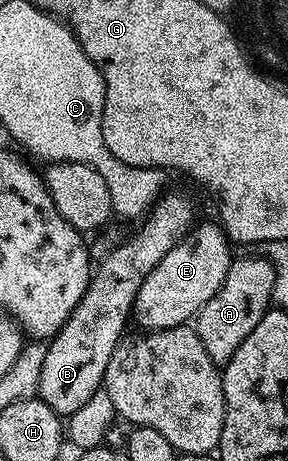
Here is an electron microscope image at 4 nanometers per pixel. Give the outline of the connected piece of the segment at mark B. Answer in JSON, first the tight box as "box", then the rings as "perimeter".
{"box":[37,192,195,418],"perimeter":[[[169,192],[155,200],[153,208],[137,225],[139,228],[119,248],[112,249],[99,264],[97,261],[84,298],[72,310],[66,325],[47,343],[37,395],[63,418],[73,415],[103,387],[108,358],[112,358],[112,350],[124,339],[126,319],[131,319],[134,299],[144,278],[152,274],[160,258],[195,223],[193,202],[178,192]]]}

